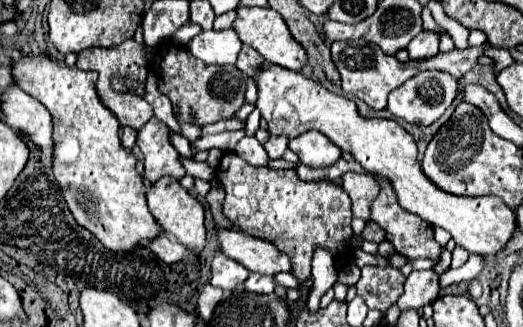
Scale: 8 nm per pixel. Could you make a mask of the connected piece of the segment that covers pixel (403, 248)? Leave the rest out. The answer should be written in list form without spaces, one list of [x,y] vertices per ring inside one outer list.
[[[380,178],[380,182],[382,182],[382,190],[372,202],[370,220],[376,222],[382,230],[386,230],[386,238],[394,244],[398,254],[402,254],[406,258],[428,258],[428,260],[434,260],[438,264],[442,248],[434,240],[432,226],[428,222],[424,222],[424,220],[416,220],[414,222],[416,214],[410,214],[410,212],[402,210],[402,206],[398,204],[390,182],[384,180],[384,178]]]

